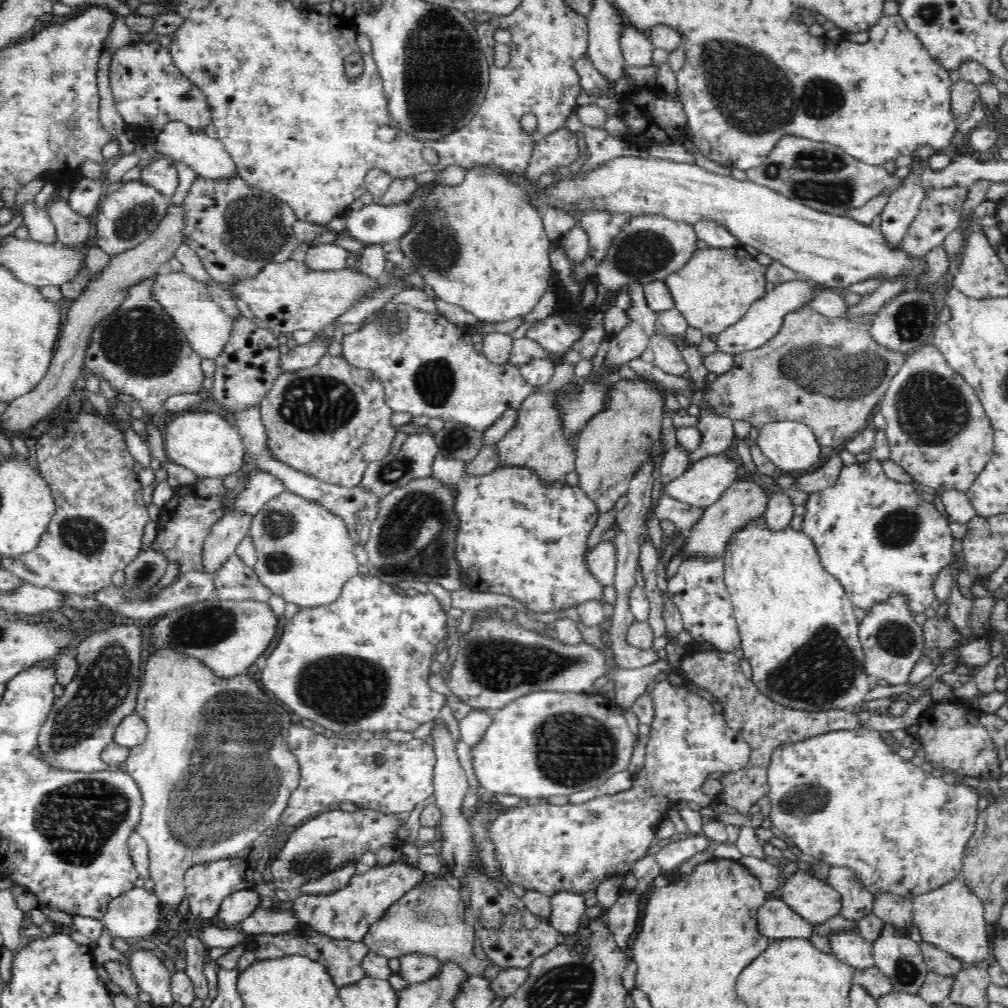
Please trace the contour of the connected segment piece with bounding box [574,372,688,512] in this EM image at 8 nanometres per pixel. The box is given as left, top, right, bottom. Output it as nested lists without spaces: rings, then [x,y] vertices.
[[[636,372],[632,378],[624,376],[608,384],[601,409],[593,412],[574,434],[578,482],[596,501],[600,512],[612,508],[616,500],[626,494],[629,480],[650,463],[654,446],[660,439],[666,398],[686,393],[688,391],[682,388],[664,386],[652,374],[640,372]]]

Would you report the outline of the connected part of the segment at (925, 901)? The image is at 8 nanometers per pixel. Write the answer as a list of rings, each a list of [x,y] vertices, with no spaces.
[[[960,873],[927,891],[915,894],[910,902],[913,922],[925,941],[968,964],[979,964],[990,957],[988,924],[983,917],[982,901]]]

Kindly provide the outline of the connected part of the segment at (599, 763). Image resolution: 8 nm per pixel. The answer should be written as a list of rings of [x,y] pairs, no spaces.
[[[537,690],[493,710],[483,735],[470,745],[470,766],[476,784],[494,795],[547,800],[551,796],[570,796],[606,782],[616,772],[626,770],[632,755],[634,735],[628,729],[624,711],[615,700],[596,693],[570,690]]]

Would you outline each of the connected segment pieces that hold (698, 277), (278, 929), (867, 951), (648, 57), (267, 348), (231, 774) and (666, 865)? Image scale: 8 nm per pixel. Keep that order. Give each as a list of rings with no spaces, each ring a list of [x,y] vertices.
[[[741,245],[728,248],[698,249],[695,255],[676,272],[671,272],[666,278],[666,284],[674,299],[675,307],[688,321],[688,325],[700,329],[706,334],[718,334],[734,324],[744,316],[748,305],[753,298],[763,292],[765,280],[765,266],[760,265],[750,253],[747,253]]]
[[[259,907],[254,910],[250,918],[238,923],[238,932],[245,936],[254,933],[277,935],[294,929],[298,924],[300,924],[298,917],[290,910],[279,912]]]
[[[832,930],[825,934],[830,942],[830,948],[842,962],[858,967],[869,967],[873,964],[871,942],[862,938],[858,932],[848,930]]]
[[[636,27],[622,31],[620,40],[624,67],[647,67],[653,65],[652,56],[655,47],[646,33]]]
[[[244,318],[234,325],[228,343],[216,354],[214,383],[210,389],[213,396],[222,402],[226,409],[242,414],[244,410],[256,408],[258,403],[272,388],[272,383],[282,370],[282,355],[278,349],[277,335],[272,330],[262,328],[257,322]]]
[[[158,646],[152,648],[152,652],[144,658],[142,673],[139,676],[139,687],[134,710],[138,711],[147,724],[147,731],[144,738],[134,746],[129,748],[128,758],[125,760],[124,769],[137,782],[144,802],[140,824],[135,828],[142,836],[149,850],[149,876],[152,879],[153,895],[156,897],[159,906],[159,916],[155,927],[151,930],[150,936],[154,938],[168,938],[170,927],[168,918],[176,912],[182,898],[185,896],[185,882],[183,881],[184,871],[195,862],[216,859],[238,852],[240,846],[237,841],[240,838],[228,838],[236,836],[236,832],[248,832],[248,828],[258,828],[269,825],[277,819],[277,816],[286,808],[289,792],[297,785],[297,764],[293,756],[286,750],[284,742],[285,728],[288,728],[288,708],[280,708],[276,700],[268,704],[268,698],[272,696],[256,686],[252,678],[246,674],[235,674],[234,676],[220,676],[212,668],[209,668],[200,658],[191,656],[186,652],[171,649],[170,647]]]
[[[702,834],[682,835],[674,842],[660,844],[656,850],[655,859],[666,874],[674,871],[685,860],[694,860],[700,851],[708,847],[708,844],[708,839]]]

